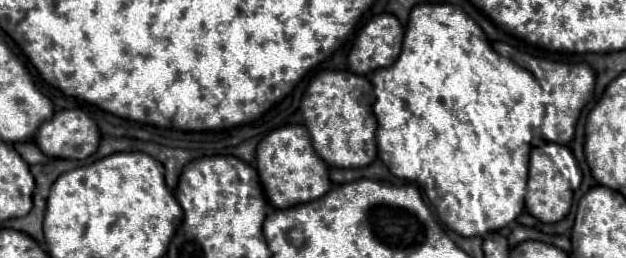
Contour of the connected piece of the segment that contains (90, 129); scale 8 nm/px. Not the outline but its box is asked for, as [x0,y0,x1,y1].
[37,109,99,159]

